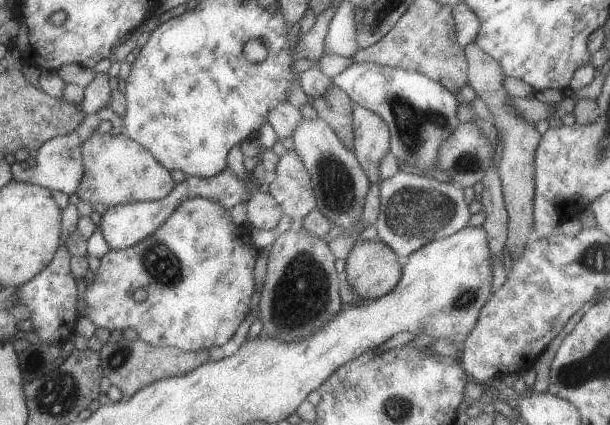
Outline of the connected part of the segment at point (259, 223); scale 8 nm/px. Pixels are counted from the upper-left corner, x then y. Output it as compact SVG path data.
M266 189L253 190L246 204L250 227L275 231L284 216L282 207Z

